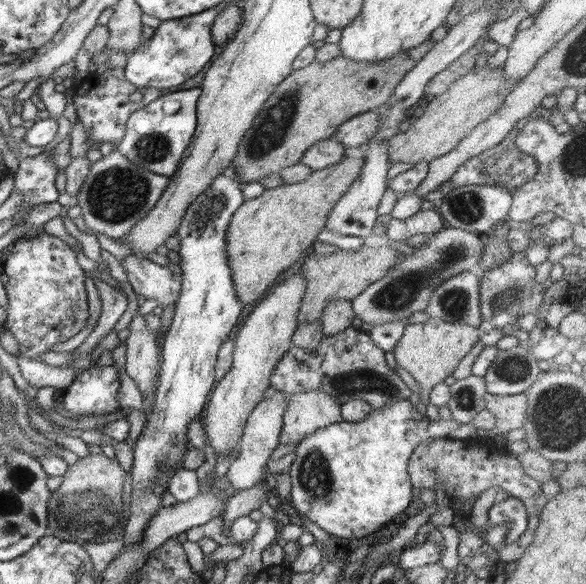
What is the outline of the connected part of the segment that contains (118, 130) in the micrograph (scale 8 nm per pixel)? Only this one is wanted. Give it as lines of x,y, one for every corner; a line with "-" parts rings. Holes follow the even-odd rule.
124,68
108,69
103,74
97,74
96,72
90,74
82,81
76,82
73,91
73,104
77,111
78,120
83,123
86,134
89,134
89,130
91,130
91,135
86,136
87,149
91,148
91,145
89,145
91,140
97,144
97,147
105,144
105,142
110,142
111,145
115,146
125,135
126,125
131,114
161,96
161,89
138,90
131,82
126,80
-
137,91
143,95
141,102
129,102
129,96

